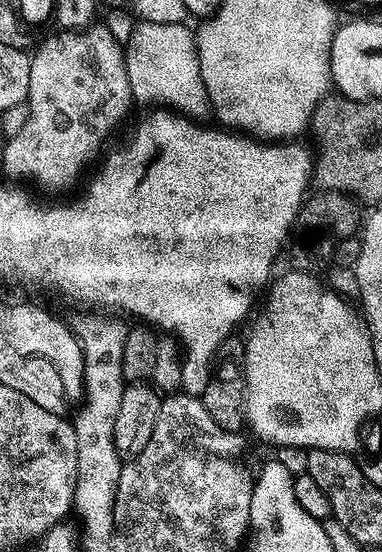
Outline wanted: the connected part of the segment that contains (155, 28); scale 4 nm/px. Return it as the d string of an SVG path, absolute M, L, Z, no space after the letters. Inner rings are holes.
M141 19L133 26L133 33L127 43L123 45L126 72L130 78L133 101L144 104L161 104L164 110L171 110L176 114L183 114L188 118L200 116L209 111L206 86L202 82L202 70L198 66L198 50L196 49L196 32L188 29L187 23L152 22Z

